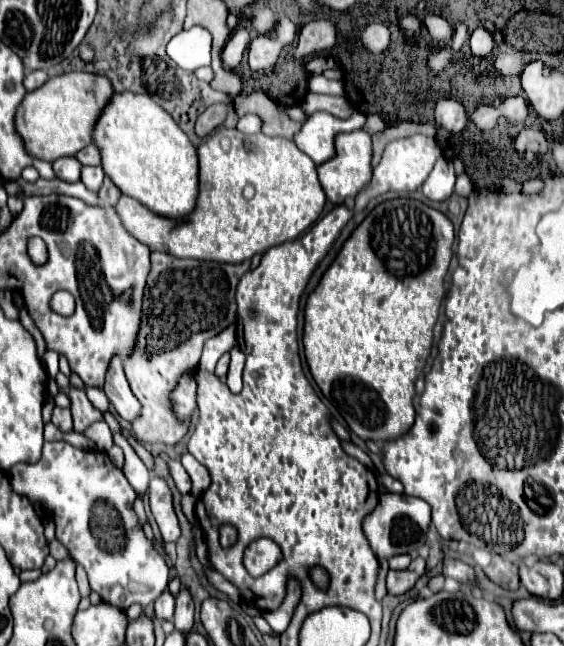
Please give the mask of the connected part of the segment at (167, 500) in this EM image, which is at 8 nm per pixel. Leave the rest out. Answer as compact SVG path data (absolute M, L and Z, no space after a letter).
M155 475L151 477L151 483L149 483L149 505L163 541L165 543L177 541L181 535L181 527L173 507L173 495L167 481Z

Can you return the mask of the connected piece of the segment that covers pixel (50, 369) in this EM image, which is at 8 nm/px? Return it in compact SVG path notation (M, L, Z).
M45 351L43 363L45 363L45 369L51 377L55 377L59 373L59 355L55 351Z

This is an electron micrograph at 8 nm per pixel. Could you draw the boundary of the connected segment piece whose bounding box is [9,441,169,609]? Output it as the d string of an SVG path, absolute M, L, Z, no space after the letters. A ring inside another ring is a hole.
M51 441L43 445L43 457L35 465L17 463L9 473L15 493L27 495L31 503L41 501L45 509L53 515L57 539L69 549L71 557L85 567L91 589L99 593L105 603L111 603L121 609L127 609L133 603L145 607L167 589L167 561L163 553L159 553L145 537L139 517L133 509L135 489L129 485L123 471L113 467L107 453L99 449L77 449L67 441ZM99 497L107 499L109 503L115 503L117 509L109 509L109 505L97 505L97 509L93 509L93 521L89 521L91 507ZM117 511L121 513L121 517L117 517ZM121 519L125 525L125 533L121 533ZM89 529L93 529L93 537L101 541L101 547L91 537ZM125 537L127 545L123 551L103 551L121 549L121 541L125 541Z

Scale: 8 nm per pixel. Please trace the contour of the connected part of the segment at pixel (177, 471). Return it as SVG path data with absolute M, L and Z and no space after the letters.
M165 457L165 459L167 459L167 463L169 463L169 469L171 469L171 475L173 475L175 483L177 483L179 493L181 493L181 495L191 493L191 479L189 479L187 471L183 469L183 465L181 465L179 461L175 461L175 459L169 459L169 457Z

